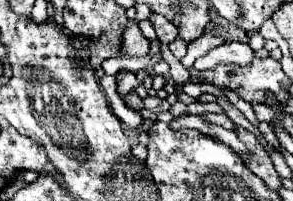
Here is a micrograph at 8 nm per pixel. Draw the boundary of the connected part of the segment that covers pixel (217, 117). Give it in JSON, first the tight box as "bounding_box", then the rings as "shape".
{"bounding_box":[202,113,235,130],"shape":[[[206,113],[203,114],[202,117],[210,123],[220,125],[228,130],[233,130],[235,124],[232,120],[230,120],[225,114],[214,114],[214,113]]]}

